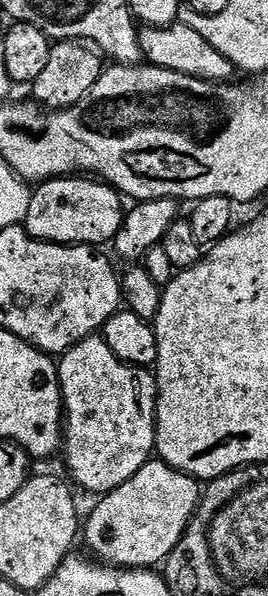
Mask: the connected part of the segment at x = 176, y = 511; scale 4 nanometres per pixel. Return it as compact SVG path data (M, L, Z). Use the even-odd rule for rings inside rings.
M159 457L148 460L130 481L99 500L82 527L82 543L99 562L125 569L156 569L182 541L200 503L202 487Z

